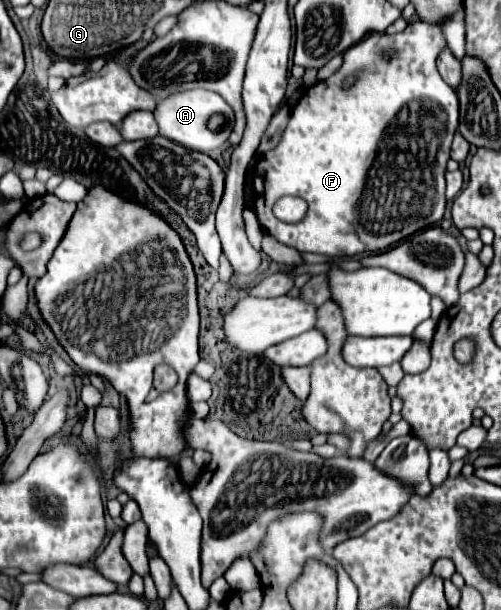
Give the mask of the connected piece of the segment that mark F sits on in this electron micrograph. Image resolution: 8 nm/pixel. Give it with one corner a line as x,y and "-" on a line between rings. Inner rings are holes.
410,21
402,33
370,35
356,43
344,53
340,71
306,89
292,109
282,141
258,161
258,177
252,185
256,191
254,211
260,225
280,243
298,251
344,257
354,253
350,247
354,241
346,239
352,237
348,227
352,227
370,253
380,253
422,227
440,223
446,209
444,173
452,137
458,129
458,97
436,69
436,57
444,47
446,39
440,27
-
346,77
354,77
356,81
344,87
-
284,195
302,197
308,203
308,213
302,221
290,225
274,217
272,205
-
342,219
350,225
342,227

